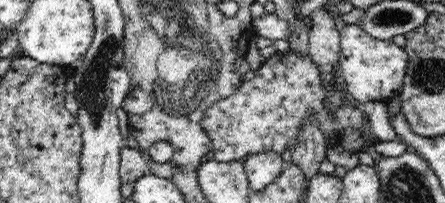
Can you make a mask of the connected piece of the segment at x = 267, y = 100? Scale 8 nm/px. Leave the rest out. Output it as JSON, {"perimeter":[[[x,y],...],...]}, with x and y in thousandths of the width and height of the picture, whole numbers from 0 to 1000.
{"perimeter":[[[656,246],[622,256],[596,296],[571,369],[564,399],[544,404],[508,493],[476,512],[454,571],[454,626],[479,700],[474,778],[485,798],[517,798],[557,759],[598,744],[631,759],[643,739],[638,724],[658,739],[670,621],[697,567],[710,576],[715,626],[733,665],[739,709],[764,695],[766,650],[778,626],[811,626],[818,571],[809,537],[778,522],[769,542],[739,552],[726,532],[728,448],[719,360],[692,266],[688,286],[672,286]]]}

